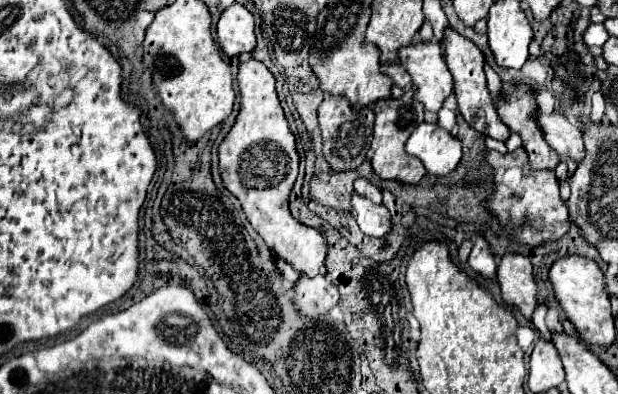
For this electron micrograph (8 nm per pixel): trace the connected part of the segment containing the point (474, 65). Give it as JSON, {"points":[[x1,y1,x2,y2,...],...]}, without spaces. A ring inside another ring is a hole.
{"points":[[450,25,444,29,444,39,440,41,440,47,444,51,444,61,446,61,452,77,454,77,454,95,456,95,456,101,458,101,458,111,462,113,466,123,472,125,482,135,504,141,510,135,510,131,500,121,494,101,488,101,490,91,486,87,486,77,484,77,484,69,482,69,482,63,484,63,482,51,470,39,456,33]]}

